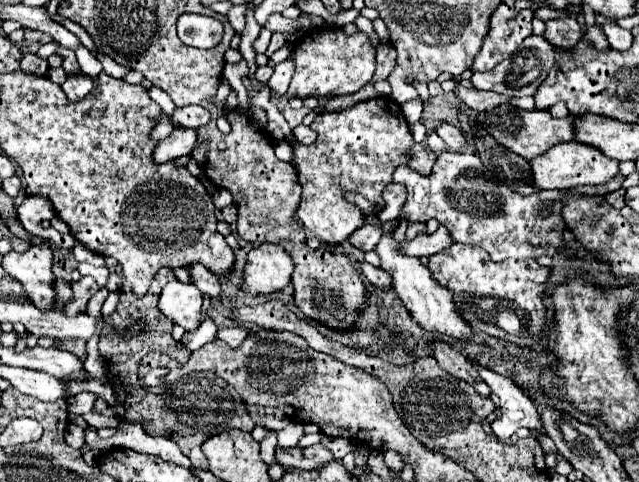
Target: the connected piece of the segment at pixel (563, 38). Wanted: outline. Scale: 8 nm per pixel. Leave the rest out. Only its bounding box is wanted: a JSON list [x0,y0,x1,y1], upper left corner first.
[545,16,581,48]

